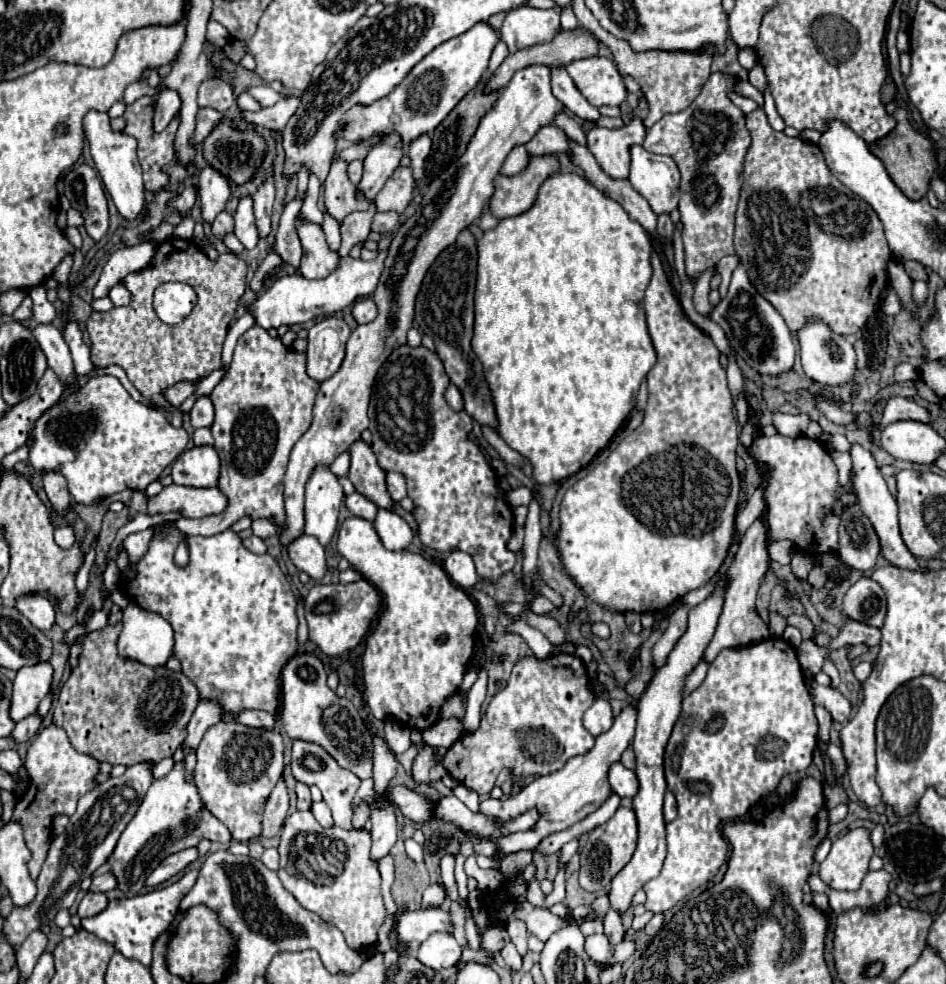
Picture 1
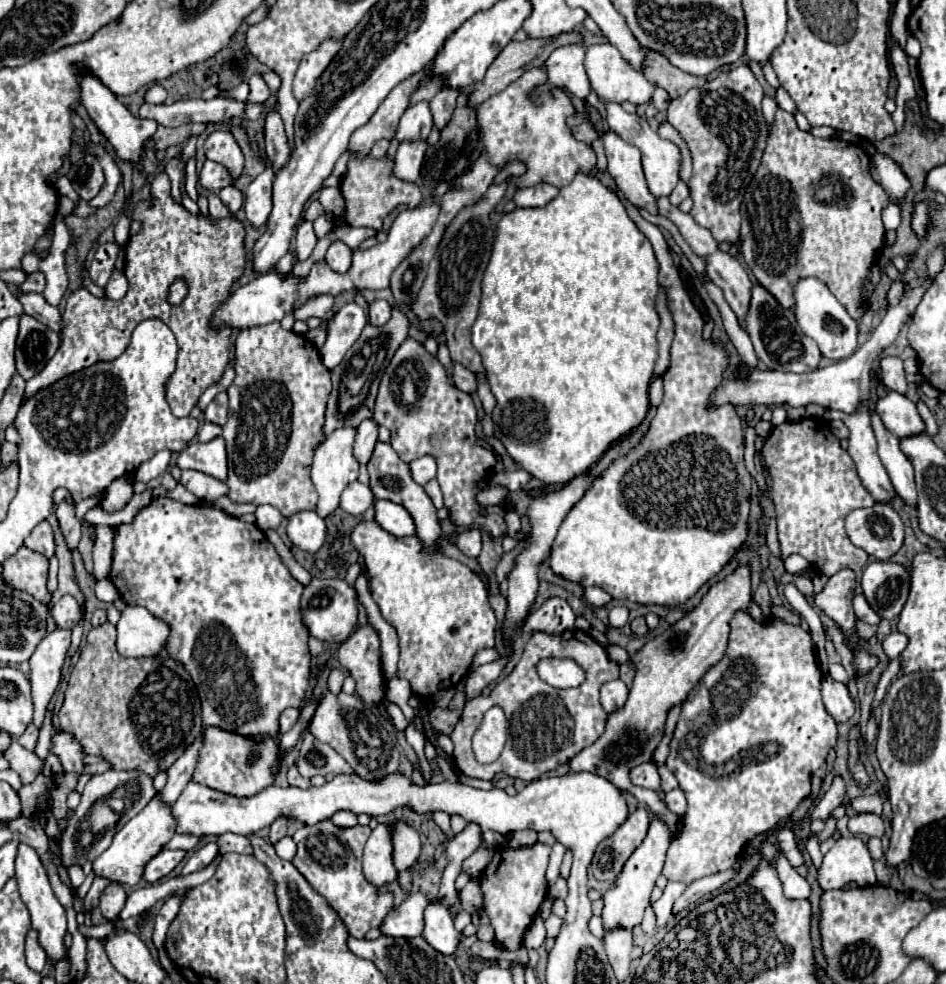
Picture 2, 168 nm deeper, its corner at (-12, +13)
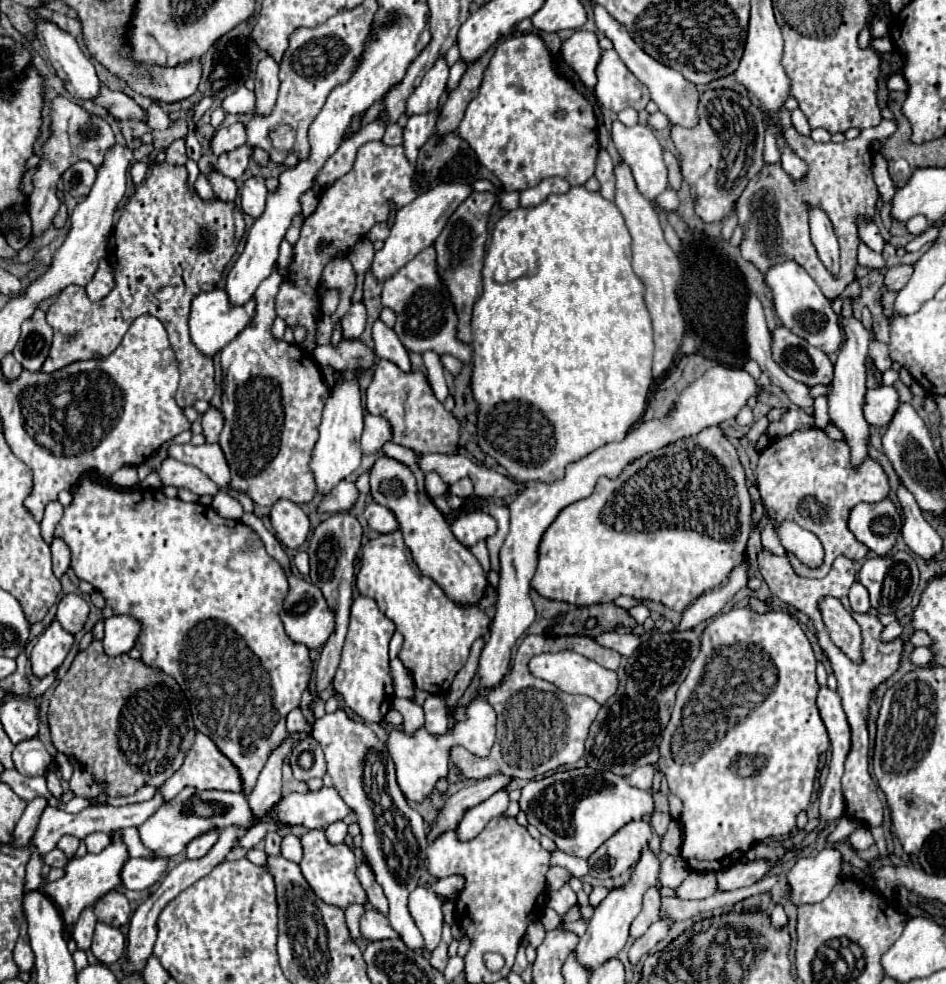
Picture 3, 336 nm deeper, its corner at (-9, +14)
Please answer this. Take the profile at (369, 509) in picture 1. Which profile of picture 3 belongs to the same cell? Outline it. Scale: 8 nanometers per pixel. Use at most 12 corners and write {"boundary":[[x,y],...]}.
{"boundary":[[342,480],[322,496],[318,512],[346,512],[354,506],[358,490]]}

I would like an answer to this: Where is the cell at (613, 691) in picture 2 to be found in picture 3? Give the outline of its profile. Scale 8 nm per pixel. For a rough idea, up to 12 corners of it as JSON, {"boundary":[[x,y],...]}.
{"boundary":[[576,652],[540,654],[530,672],[604,704],[618,676]]}

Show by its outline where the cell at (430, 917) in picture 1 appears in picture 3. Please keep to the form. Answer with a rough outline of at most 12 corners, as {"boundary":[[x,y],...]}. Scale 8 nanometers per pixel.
{"boundary":[[366,910],[360,918],[364,940],[386,940],[398,934],[386,916]]}

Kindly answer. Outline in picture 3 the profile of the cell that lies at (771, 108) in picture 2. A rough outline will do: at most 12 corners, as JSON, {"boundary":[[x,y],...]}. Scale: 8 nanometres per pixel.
{"boundary":[[778,128],[766,130],[764,162],[776,164],[780,152],[776,146]]}

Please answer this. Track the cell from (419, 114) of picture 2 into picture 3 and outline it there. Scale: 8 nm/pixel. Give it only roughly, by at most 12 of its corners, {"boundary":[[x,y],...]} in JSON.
{"boundary":[[440,56],[408,98],[406,114],[426,114],[440,104],[448,64]]}

